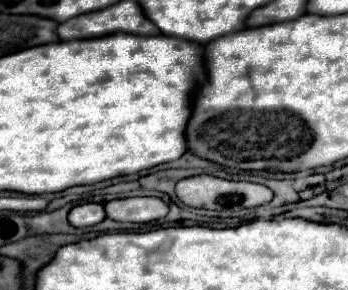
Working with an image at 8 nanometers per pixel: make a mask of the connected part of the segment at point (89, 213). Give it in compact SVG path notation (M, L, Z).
M79 204L73 206L69 212L69 224L75 228L85 228L85 226L95 226L101 220L105 220L105 212L101 204Z

